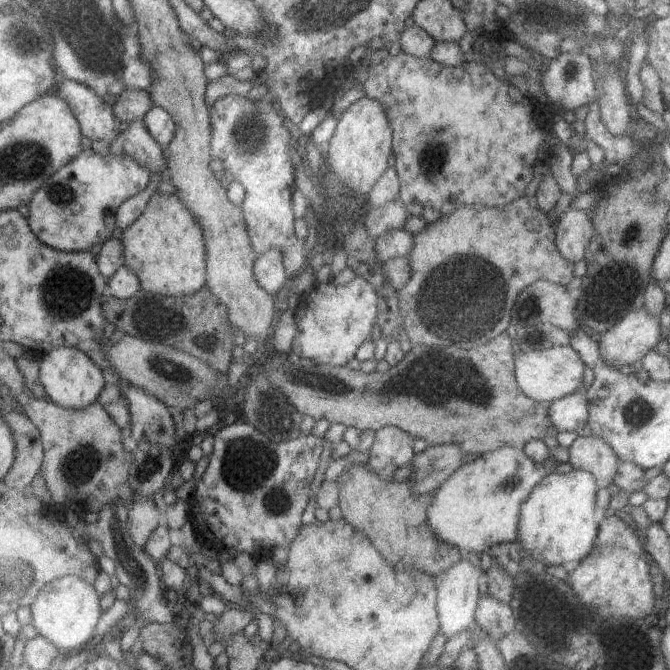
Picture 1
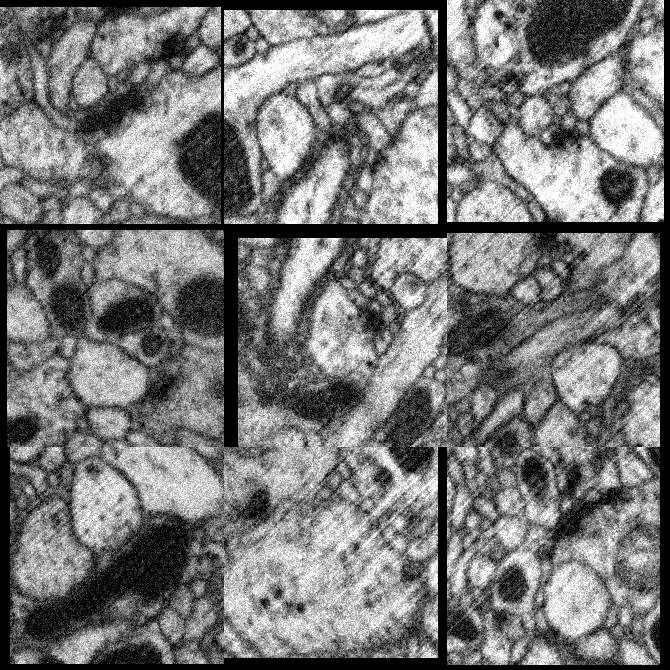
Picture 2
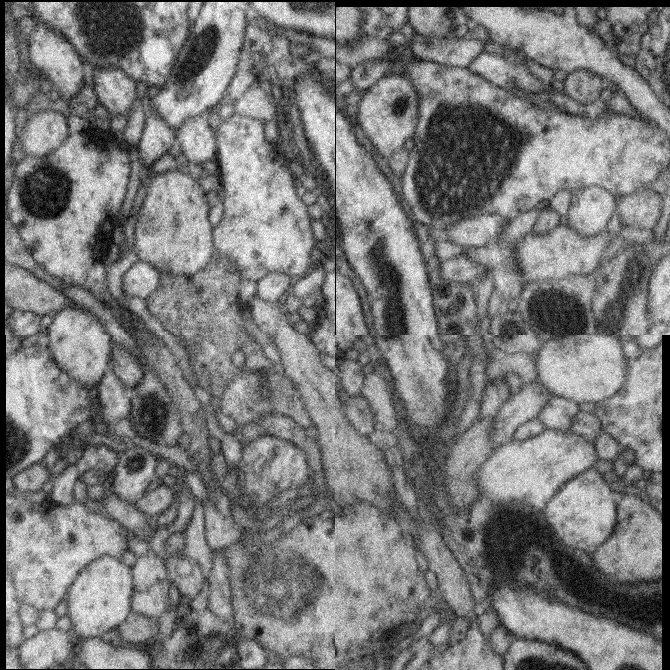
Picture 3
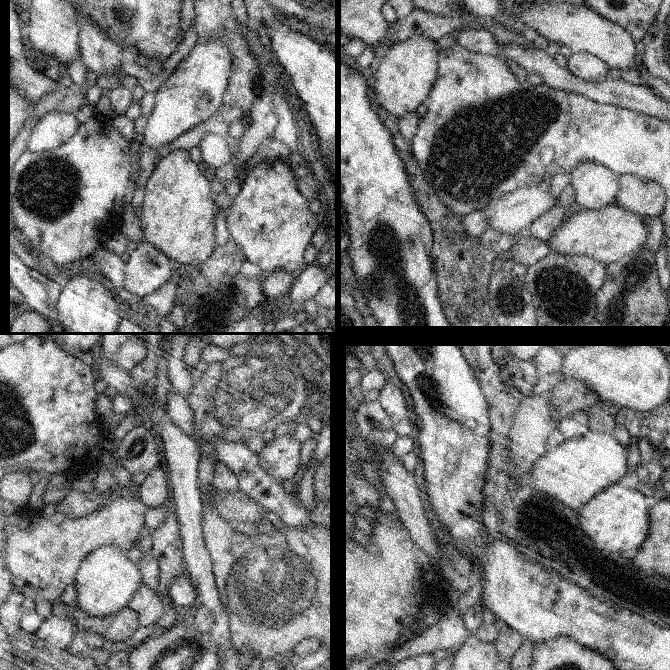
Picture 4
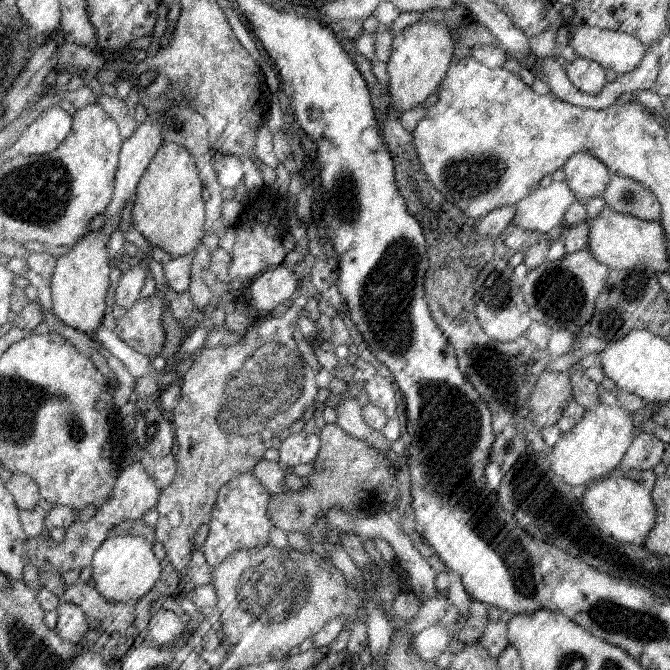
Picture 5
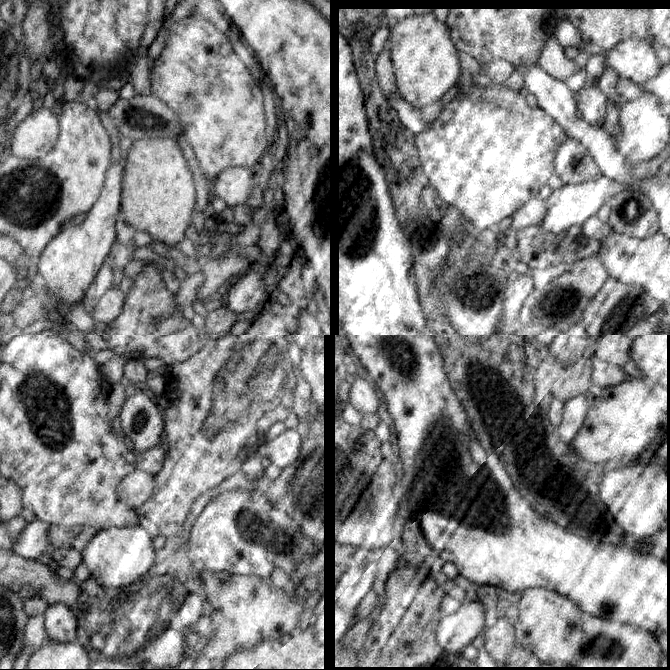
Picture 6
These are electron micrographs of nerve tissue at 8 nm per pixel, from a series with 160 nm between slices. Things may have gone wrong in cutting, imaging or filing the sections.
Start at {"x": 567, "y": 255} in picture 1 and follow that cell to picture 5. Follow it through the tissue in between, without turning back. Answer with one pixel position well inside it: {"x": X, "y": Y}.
{"x": 588, "y": 177}

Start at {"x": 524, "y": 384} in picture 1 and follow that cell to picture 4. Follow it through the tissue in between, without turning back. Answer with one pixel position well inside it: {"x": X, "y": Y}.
{"x": 638, "y": 377}

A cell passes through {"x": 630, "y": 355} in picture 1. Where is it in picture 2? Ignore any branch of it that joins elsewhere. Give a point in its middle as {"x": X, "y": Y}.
{"x": 21, "y": 318}

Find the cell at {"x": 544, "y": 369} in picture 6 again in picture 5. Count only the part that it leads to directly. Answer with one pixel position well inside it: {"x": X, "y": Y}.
{"x": 553, "y": 391}

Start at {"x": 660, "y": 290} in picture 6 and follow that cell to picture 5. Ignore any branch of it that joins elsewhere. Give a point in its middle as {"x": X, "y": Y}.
{"x": 616, "y": 240}

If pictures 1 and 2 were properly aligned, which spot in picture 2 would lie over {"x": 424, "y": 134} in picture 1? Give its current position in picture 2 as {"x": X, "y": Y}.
{"x": 236, "y": 143}

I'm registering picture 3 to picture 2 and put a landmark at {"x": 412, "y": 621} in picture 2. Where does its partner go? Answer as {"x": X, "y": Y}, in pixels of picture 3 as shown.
{"x": 253, "y": 633}

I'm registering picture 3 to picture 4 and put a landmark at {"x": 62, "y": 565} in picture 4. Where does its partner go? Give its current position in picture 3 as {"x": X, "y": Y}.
{"x": 72, "y": 565}

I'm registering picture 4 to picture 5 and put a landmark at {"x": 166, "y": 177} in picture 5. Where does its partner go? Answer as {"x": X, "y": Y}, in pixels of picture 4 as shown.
{"x": 175, "y": 173}

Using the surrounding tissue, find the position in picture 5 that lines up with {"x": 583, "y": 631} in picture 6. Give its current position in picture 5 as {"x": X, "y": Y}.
{"x": 579, "y": 642}

